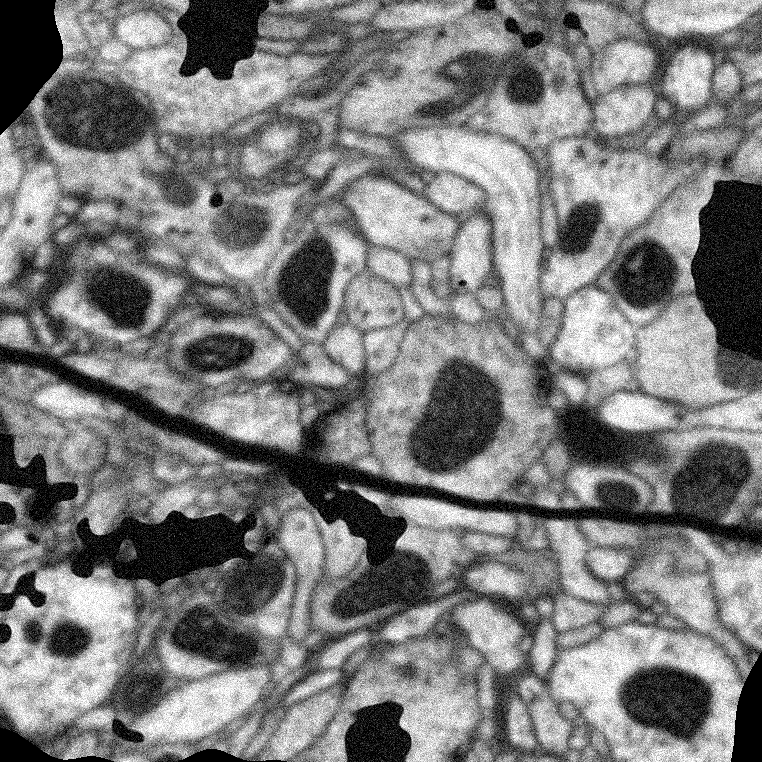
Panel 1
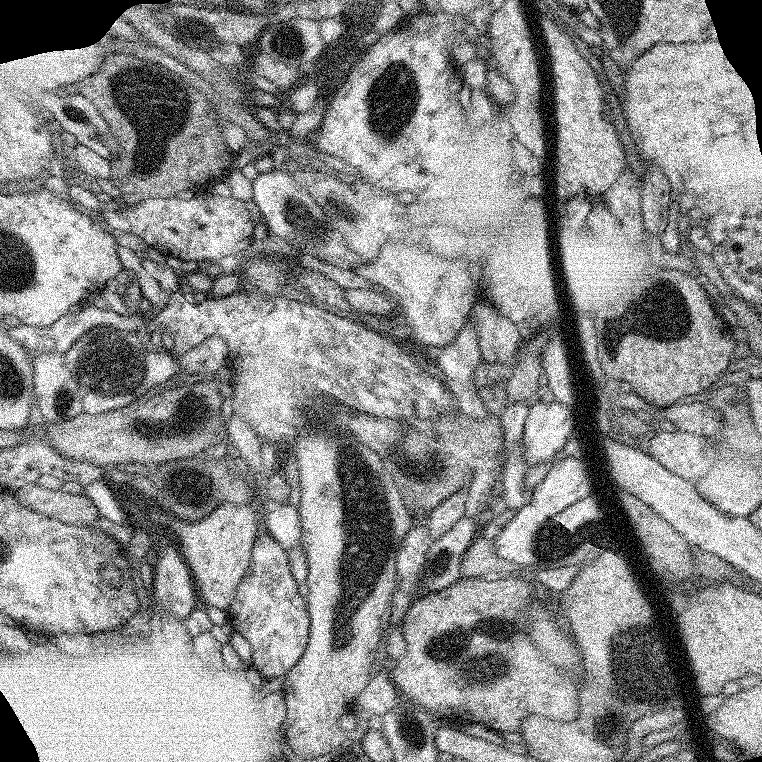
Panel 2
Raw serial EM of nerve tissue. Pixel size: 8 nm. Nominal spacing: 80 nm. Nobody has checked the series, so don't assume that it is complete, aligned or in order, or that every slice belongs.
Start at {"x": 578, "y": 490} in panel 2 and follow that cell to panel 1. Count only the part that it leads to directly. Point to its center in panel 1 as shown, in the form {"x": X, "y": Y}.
{"x": 512, "y": 183}

